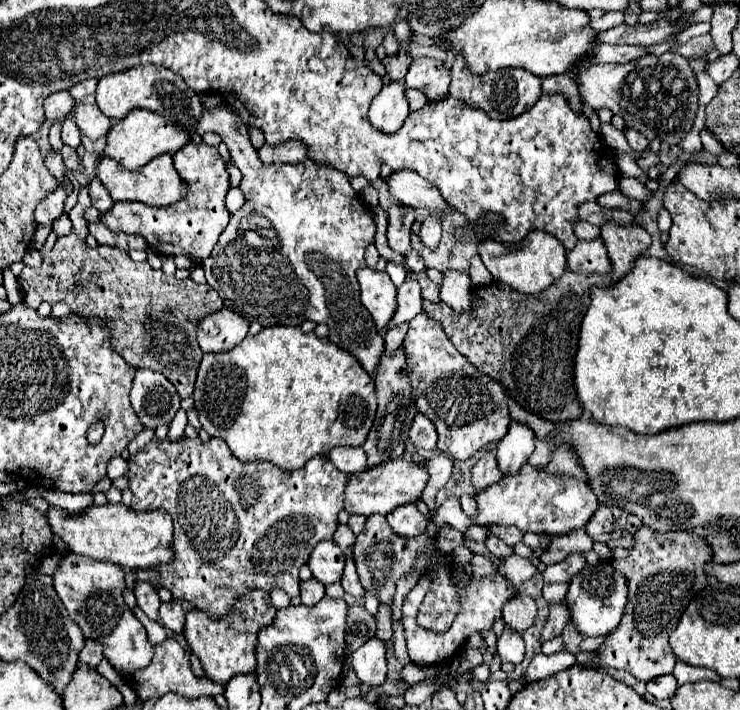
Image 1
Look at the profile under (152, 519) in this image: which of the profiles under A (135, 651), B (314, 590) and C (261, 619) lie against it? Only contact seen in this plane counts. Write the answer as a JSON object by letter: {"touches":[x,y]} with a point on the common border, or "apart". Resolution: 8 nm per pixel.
{"A":{"touches":[96,559]},"B":"apart","C":"apart"}

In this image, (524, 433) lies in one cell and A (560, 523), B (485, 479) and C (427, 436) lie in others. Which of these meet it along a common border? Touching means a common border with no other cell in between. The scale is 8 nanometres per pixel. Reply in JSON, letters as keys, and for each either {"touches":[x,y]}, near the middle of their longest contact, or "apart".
{"A":{"touches":[517,473]},"B":{"touches":[497,462]},"C":"apart"}

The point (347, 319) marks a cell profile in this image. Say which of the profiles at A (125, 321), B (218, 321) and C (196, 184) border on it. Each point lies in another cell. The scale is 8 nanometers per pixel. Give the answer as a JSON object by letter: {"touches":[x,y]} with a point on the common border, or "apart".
{"A":{"touches":[217,293]},"B":{"touches":[237,313]},"C":{"touches":[217,239]}}

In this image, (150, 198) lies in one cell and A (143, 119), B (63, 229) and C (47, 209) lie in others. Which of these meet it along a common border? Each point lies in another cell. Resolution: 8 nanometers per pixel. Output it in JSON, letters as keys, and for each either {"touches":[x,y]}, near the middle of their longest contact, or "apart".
{"A":{"touches":[141,167]},"B":"apart","C":"apart"}

